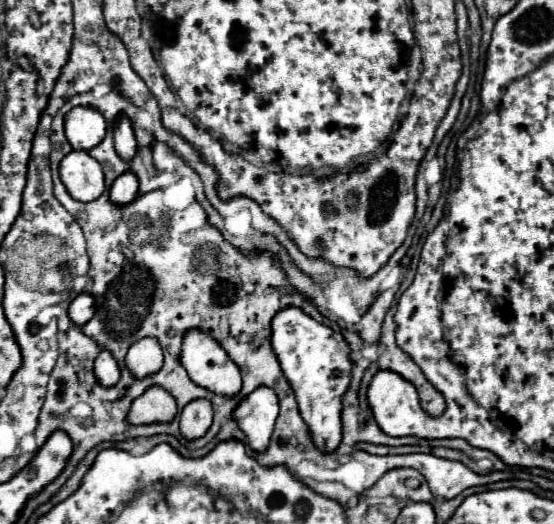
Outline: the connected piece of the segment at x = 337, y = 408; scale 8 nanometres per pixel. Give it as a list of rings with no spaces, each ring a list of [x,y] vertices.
[[[287,308],[279,312],[273,318],[271,328],[273,350],[295,392],[301,418],[309,426],[315,446],[321,452],[335,452],[341,444],[341,396],[351,382],[351,360],[341,348],[341,334],[335,334],[331,328],[315,322],[299,308]]]

